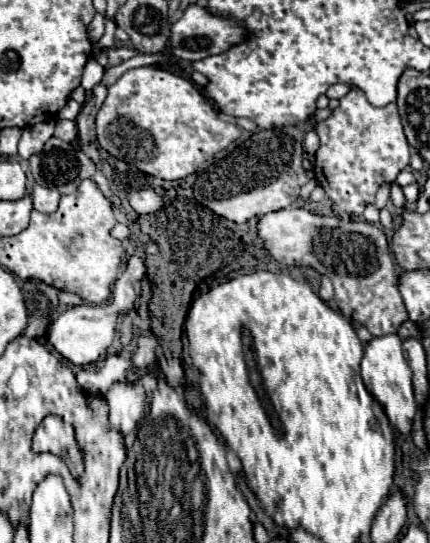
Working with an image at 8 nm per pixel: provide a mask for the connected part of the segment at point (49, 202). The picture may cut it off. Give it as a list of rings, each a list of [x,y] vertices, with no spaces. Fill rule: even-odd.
[[[34,185],[34,209],[42,211],[42,213],[54,213],[58,209],[58,201],[60,201],[60,193],[42,185]]]

